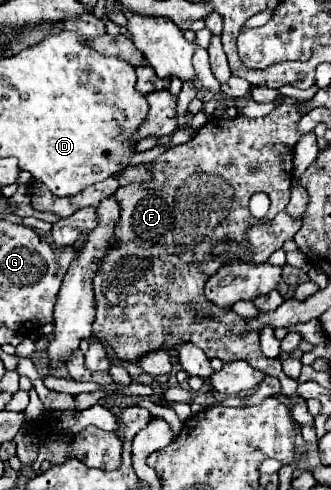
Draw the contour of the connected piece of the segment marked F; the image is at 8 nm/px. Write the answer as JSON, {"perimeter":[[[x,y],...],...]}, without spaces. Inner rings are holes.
{"perimeter":[[[284,98],[268,116],[264,118],[210,118],[196,136],[180,146],[172,146],[154,162],[154,178],[148,184],[130,184],[120,188],[116,198],[120,204],[120,224],[116,226],[118,244],[114,244],[104,256],[100,270],[94,278],[96,292],[96,320],[94,320],[94,338],[108,344],[118,360],[128,360],[138,364],[142,356],[160,348],[176,348],[186,342],[196,344],[208,358],[220,358],[222,362],[246,360],[250,366],[262,370],[268,376],[276,376],[282,384],[280,394],[290,400],[292,418],[298,424],[312,424],[314,418],[306,410],[306,400],[296,394],[298,382],[282,372],[280,360],[270,360],[260,350],[258,332],[244,334],[246,322],[232,310],[222,310],[210,304],[204,298],[206,280],[218,272],[222,264],[228,264],[226,258],[214,260],[212,248],[218,242],[234,240],[242,242],[246,228],[260,224],[264,220],[272,220],[280,210],[286,208],[290,200],[290,188],[294,178],[294,146],[300,140],[302,132],[298,130],[298,122],[304,116],[296,110],[296,102],[304,104],[304,100]],[[256,192],[264,192],[270,198],[268,214],[258,220],[250,214],[248,202]],[[198,316],[214,316],[198,322]]]}

